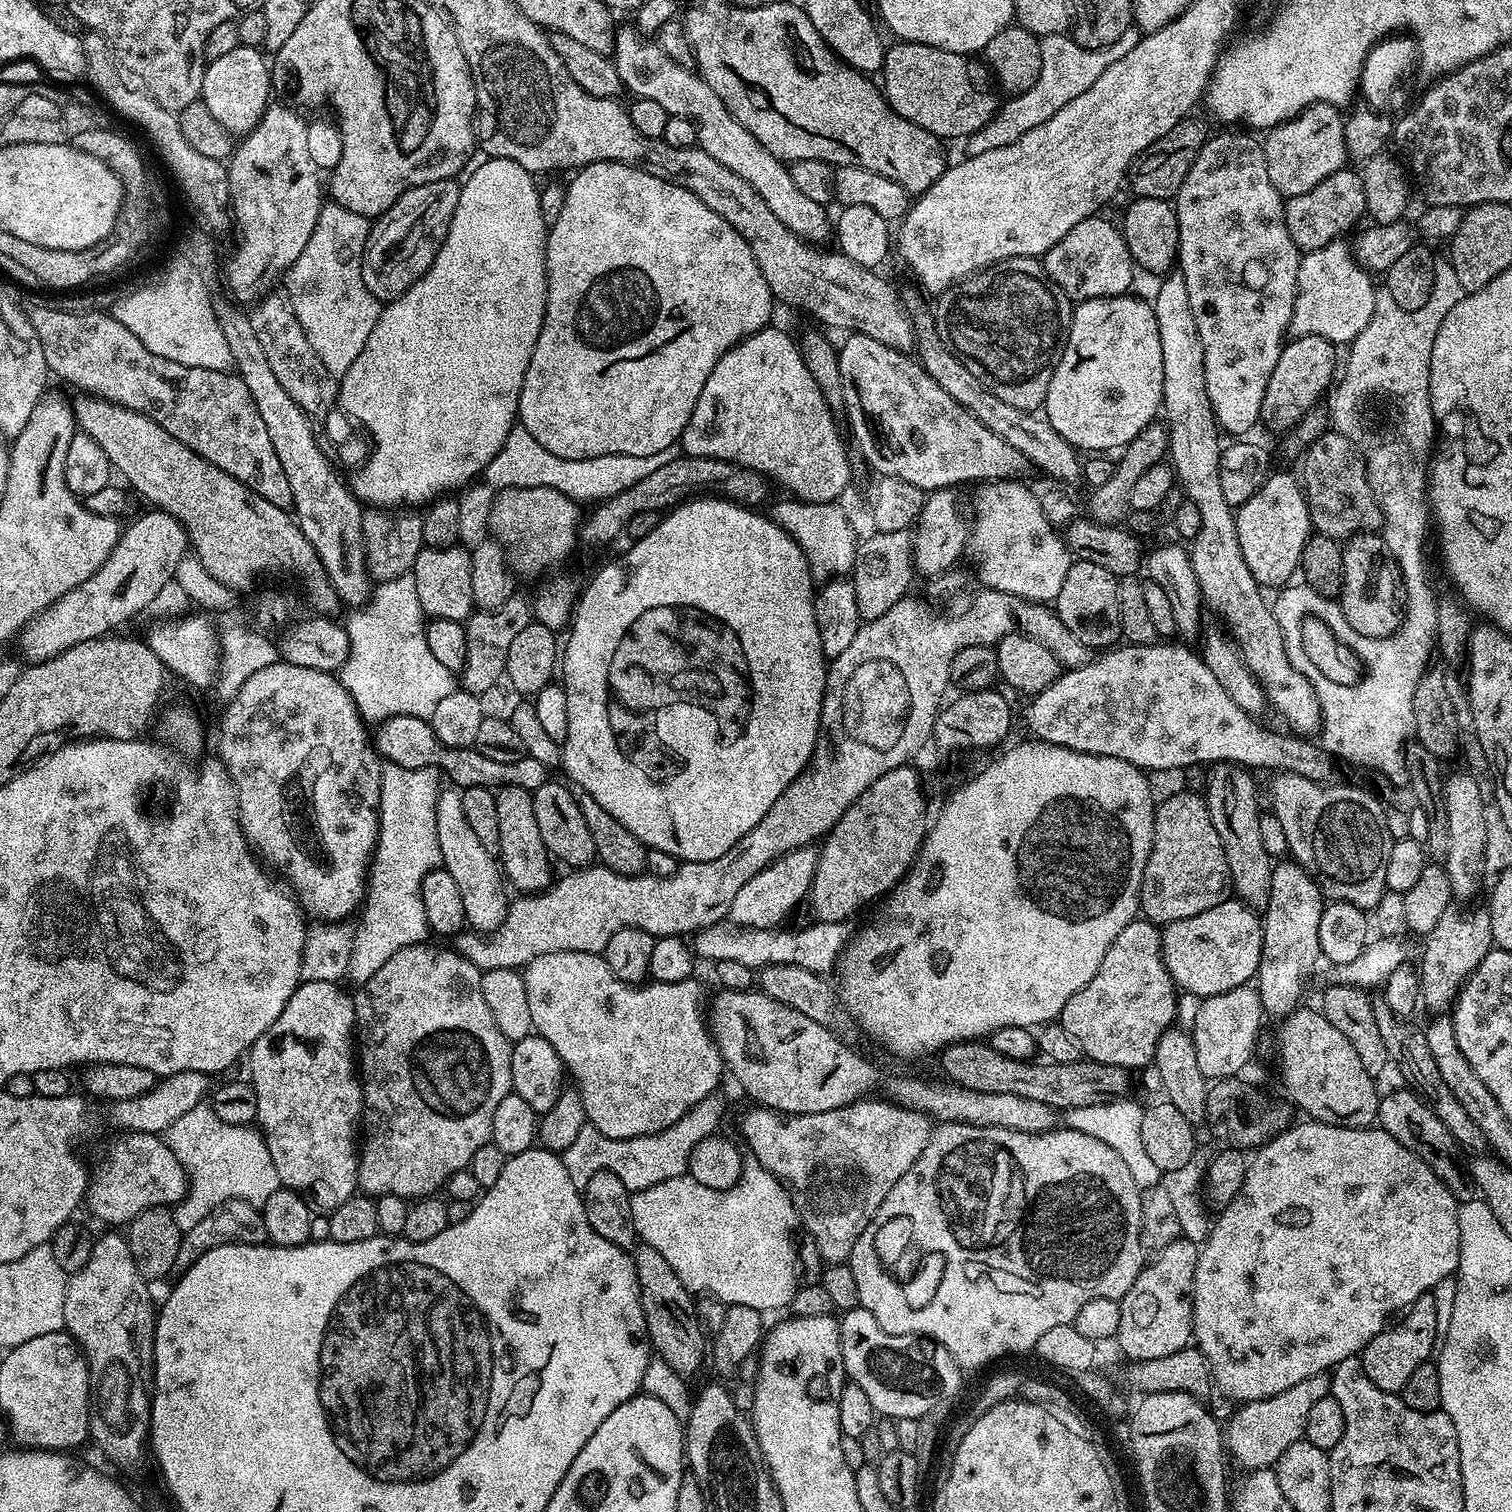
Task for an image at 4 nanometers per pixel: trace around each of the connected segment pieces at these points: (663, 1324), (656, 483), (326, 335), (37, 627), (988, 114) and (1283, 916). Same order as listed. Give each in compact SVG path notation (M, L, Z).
M639 1243L633 1249L632 1257L651 1349L679 1376L691 1379L701 1368L703 1358L706 1358L706 1340L704 1344L694 1314L693 1295L683 1286L678 1274L671 1269L670 1262L654 1247Z
M685 455L674 462L666 462L666 466L654 470L654 474L642 478L642 482L634 482L630 490L622 490L622 494L614 494L608 500L599 501L589 516L587 513L579 539L588 544L608 544L619 532L621 535L625 531L629 518L634 514L671 510L677 504L700 493L723 496L745 506L760 506L768 496L768 486L770 480L767 476L741 464L731 464L705 456Z
M335 202L325 203L318 214L314 232L310 234L310 242L306 242L306 250L298 254L298 262L288 267L282 280L282 284L288 287L287 303L297 322L301 324L310 346L314 348L314 353L324 363L326 370L337 378L343 376L346 370L350 370L354 358L362 354L366 338L370 338L370 330L374 330L382 311L381 301L375 300L362 282L362 258L369 231L369 217L354 214L354 210L346 210L346 206Z
M148 510L132 525L125 527L120 541L102 562L102 566L82 586L74 586L58 602L40 612L32 623L24 627L18 637L20 652L29 665L41 664L60 656L70 646L78 646L87 640L98 640L115 633L127 620L144 614L158 595L158 590L173 579L175 568L189 551L188 532L170 514Z
M925 44L893 45L884 53L882 69L884 99L893 112L945 141L972 136L994 119L1002 100L996 97L993 73L983 59Z
M1277 863L1272 870L1270 902L1262 912L1262 958L1255 974L1255 979L1260 980L1258 991L1265 1013L1277 1018L1296 1011L1301 1003L1300 995L1304 992L1304 971L1314 967L1316 960L1321 959L1318 922L1322 922L1326 903L1326 897L1316 881L1299 864L1287 863Z

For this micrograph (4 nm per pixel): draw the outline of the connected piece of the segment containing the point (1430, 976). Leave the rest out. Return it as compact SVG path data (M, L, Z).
M1480 906L1473 912L1467 912L1464 908L1467 907L1448 908L1446 914L1442 914L1438 926L1434 926L1434 930L1430 930L1423 941L1424 953L1418 963L1420 1004L1428 1007L1432 1014L1444 1014L1451 1009L1461 985L1467 982L1478 962L1482 962L1482 958L1486 958L1486 954L1494 948L1487 907Z

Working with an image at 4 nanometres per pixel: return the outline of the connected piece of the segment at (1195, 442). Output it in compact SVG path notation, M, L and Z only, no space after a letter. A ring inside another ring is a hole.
M1173 270L1161 280L1164 281L1151 306L1158 322L1158 338L1162 342L1162 412L1168 415L1168 456L1186 499L1194 502L1194 506L1198 506L1198 514L1202 514L1202 526L1190 541L1194 574L1205 605L1224 619L1223 627L1241 648L1241 656L1253 678L1263 688L1271 710L1273 708L1289 724L1287 727L1293 733L1308 738L1311 732L1313 735L1320 730L1320 699L1312 683L1292 665L1288 657L1284 632L1278 626L1269 601L1264 601L1262 585L1256 581L1254 574L1250 574L1246 558L1242 558L1234 510L1226 502L1222 486L1218 484L1222 432L1206 394L1202 338L1198 338L1198 326L1194 326L1194 310L1190 310L1184 275Z

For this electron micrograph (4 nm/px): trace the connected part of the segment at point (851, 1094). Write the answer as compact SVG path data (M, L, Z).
M753 990L751 992L726 992L717 991L716 996L716 1013L711 1013L710 1027L712 1036L716 1040L716 1045L720 1051L720 1056L724 1060L724 1067L734 1079L740 1083L740 1088L746 1095L752 1099L759 1107L771 1108L773 1112L783 1112L785 1116L801 1116L802 1114L822 1114L826 1110L838 1110L842 1106L852 1104L855 1100L868 1098L873 1095L872 1092L880 1084L880 1072L864 1057L852 1049L847 1048L838 1037L832 1034L833 1029L825 1024L814 1022L812 1018L806 1018L806 1014L798 1014L798 1010L794 1010L790 1006L786 1006L782 1002L778 1002L774 998L770 998L765 992Z

